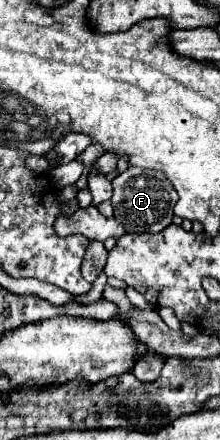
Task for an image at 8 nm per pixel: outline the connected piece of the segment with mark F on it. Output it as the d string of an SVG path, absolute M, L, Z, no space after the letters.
M129 167L125 173L119 173L113 179L113 197L111 197L115 217L127 233L159 233L163 227L171 225L173 207L177 203L175 187L163 177L163 173L155 173L151 169Z

